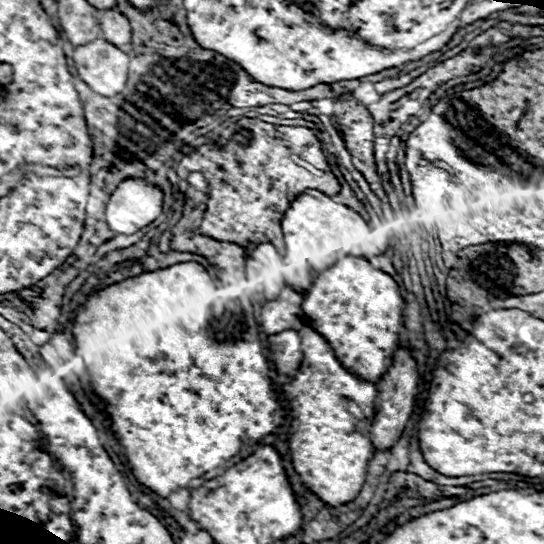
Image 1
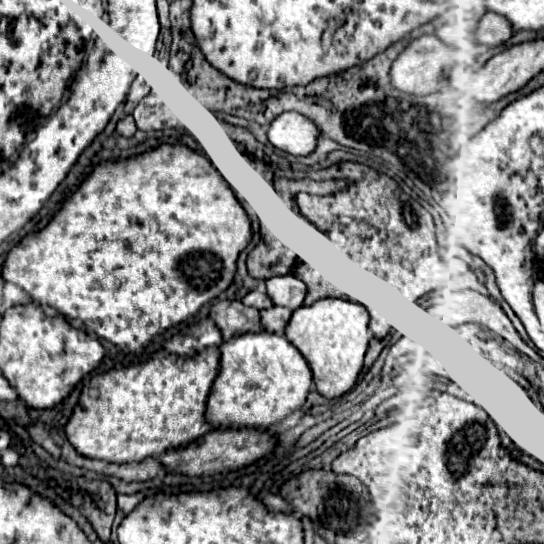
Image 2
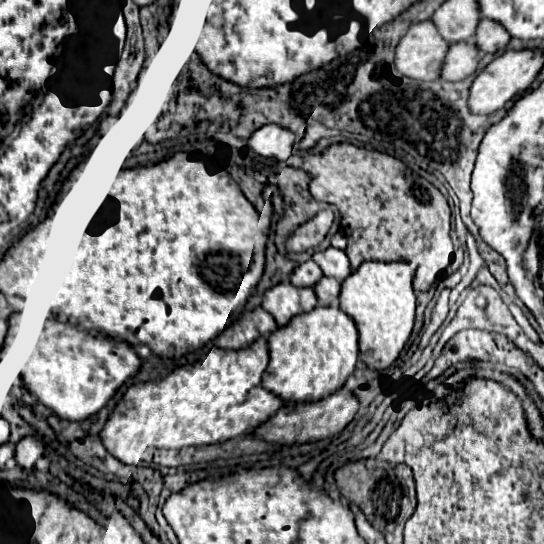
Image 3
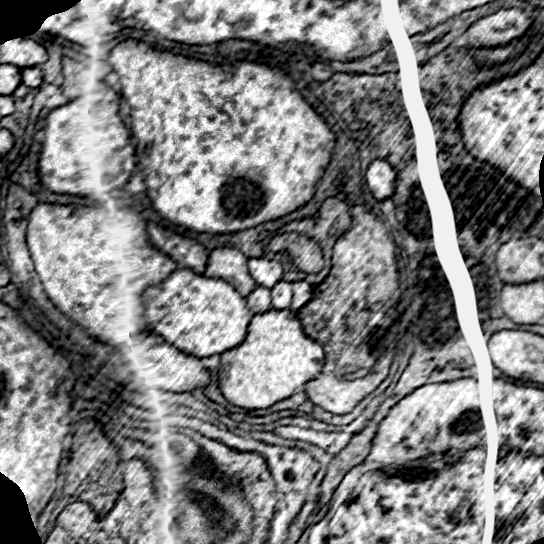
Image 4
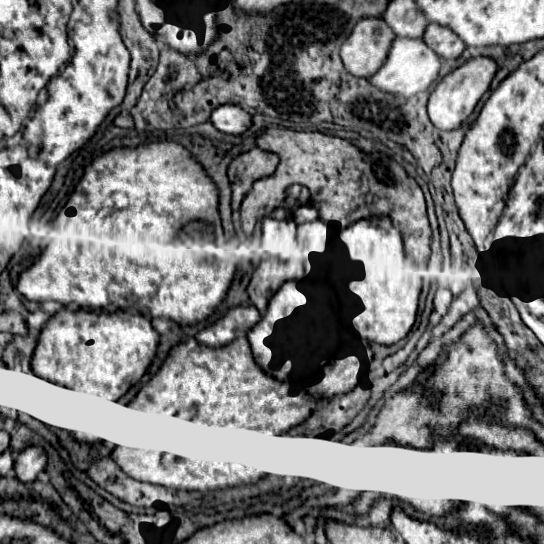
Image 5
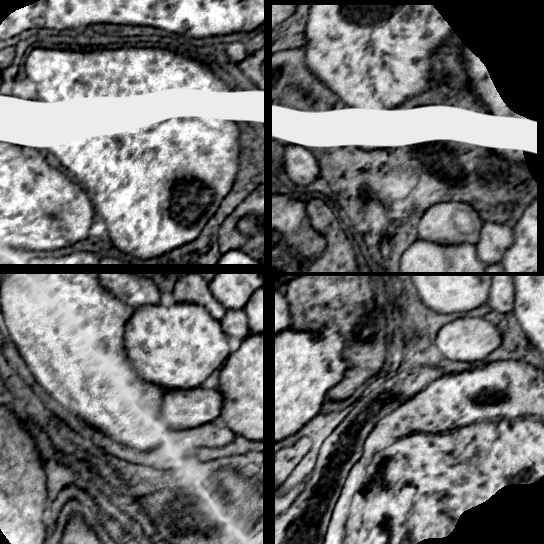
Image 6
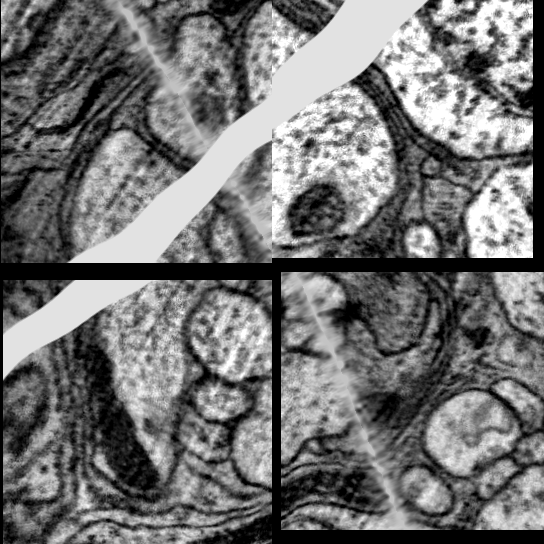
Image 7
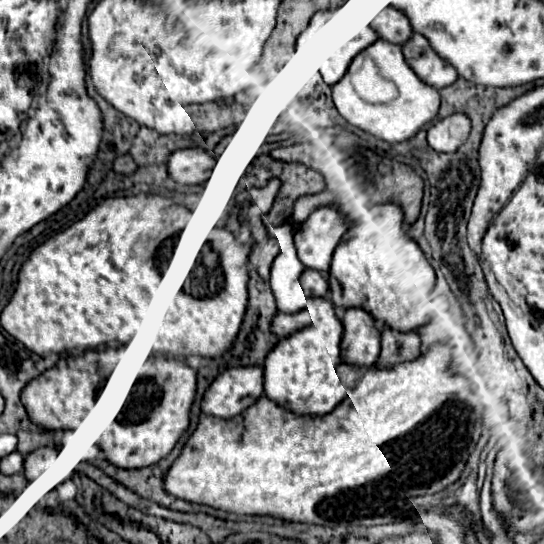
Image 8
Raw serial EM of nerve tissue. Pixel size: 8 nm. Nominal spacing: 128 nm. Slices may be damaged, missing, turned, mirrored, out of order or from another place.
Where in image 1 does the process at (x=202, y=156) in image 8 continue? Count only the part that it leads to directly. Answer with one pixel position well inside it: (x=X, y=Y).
(x=134, y=205)

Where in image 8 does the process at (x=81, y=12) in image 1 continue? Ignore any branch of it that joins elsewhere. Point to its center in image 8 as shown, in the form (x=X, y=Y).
(x=394, y=27)

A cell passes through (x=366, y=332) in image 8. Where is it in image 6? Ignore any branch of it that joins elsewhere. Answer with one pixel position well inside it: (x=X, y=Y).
(x=190, y=409)

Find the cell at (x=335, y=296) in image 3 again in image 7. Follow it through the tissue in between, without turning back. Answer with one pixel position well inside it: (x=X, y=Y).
(x=295, y=334)

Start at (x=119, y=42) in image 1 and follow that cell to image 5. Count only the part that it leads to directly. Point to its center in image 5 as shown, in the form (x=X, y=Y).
(x=412, y=67)

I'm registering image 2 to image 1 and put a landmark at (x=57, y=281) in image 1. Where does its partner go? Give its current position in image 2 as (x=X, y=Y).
(x=215, y=87)

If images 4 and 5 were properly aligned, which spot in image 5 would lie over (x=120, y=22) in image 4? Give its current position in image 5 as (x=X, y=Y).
(x=1, y=263)

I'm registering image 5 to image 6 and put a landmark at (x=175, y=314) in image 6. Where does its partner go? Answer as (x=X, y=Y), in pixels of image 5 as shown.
(x=275, y=311)

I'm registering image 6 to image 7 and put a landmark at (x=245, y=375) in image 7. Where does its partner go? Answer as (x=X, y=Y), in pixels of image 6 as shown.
(x=213, y=368)

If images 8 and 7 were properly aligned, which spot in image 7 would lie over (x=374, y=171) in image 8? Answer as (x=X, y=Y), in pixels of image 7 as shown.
(x=389, y=408)

